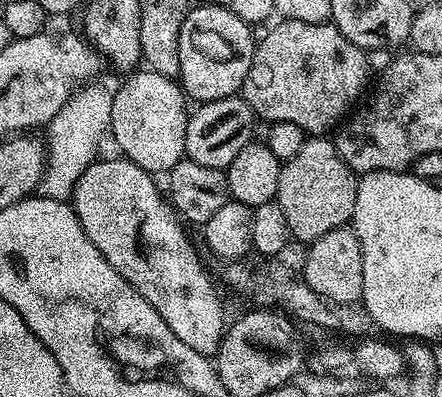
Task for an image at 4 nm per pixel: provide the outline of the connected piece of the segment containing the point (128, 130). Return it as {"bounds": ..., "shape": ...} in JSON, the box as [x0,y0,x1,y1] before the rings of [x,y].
{"bounds":[109,70,189,174],"shape":[[[135,70],[119,89],[114,89],[111,104],[111,122],[109,128],[116,134],[121,153],[126,159],[132,160],[141,170],[152,174],[170,173],[177,162],[185,156],[185,130],[189,115],[188,97],[182,87],[172,77],[162,76],[150,70]]]}

